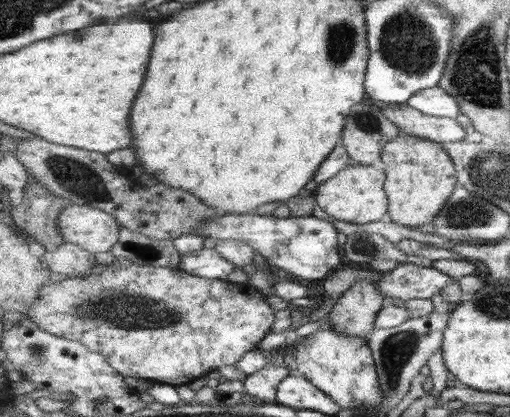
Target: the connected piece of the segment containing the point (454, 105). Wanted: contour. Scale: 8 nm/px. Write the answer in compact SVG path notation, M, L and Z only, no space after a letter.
M440 86L418 92L408 101L408 105L434 117L456 119L462 113L460 102L456 100L456 97Z

